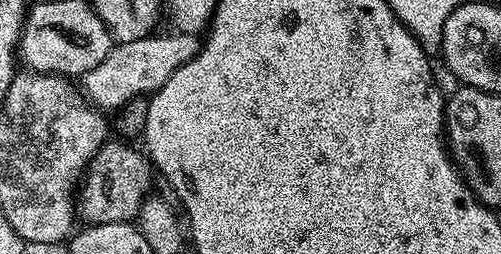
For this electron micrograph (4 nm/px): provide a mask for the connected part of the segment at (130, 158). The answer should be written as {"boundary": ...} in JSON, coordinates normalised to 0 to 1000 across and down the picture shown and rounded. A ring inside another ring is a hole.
{"boundary":[[[218,547],[184,614],[184,634],[170,665],[156,732],[156,772],[150,780],[152,835],[158,866],[168,866],[170,890],[246,870],[263,878],[277,858],[283,799],[305,756],[307,665],[293,614],[267,575],[271,571],[240,547]]]}

